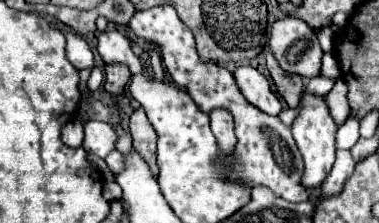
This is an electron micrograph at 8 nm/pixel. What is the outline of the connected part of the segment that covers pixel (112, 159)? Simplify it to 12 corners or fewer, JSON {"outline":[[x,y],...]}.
{"outline":[[118,150],[104,158],[114,174],[122,170],[122,154]]}

